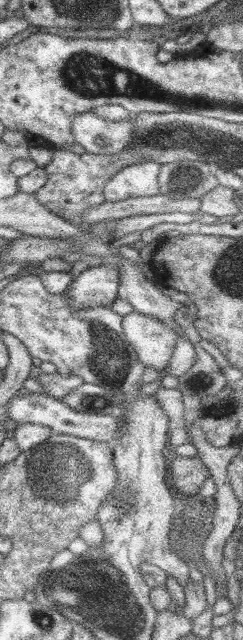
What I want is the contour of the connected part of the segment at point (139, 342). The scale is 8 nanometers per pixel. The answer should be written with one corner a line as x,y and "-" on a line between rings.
135,312
122,318
121,329
125,342
135,352
137,361
143,367
153,368
158,372
167,367
167,362
174,351
175,342
177,342
177,334
174,331
163,327
163,323
159,323
157,319

